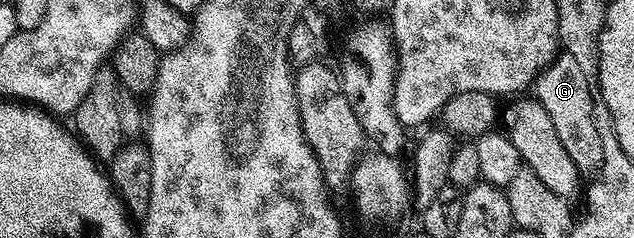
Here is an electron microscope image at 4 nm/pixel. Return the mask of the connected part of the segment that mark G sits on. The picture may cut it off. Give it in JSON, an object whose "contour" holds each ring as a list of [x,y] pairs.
{"contour":[[[559,53],[538,72],[532,84],[533,98],[544,105],[548,117],[552,117],[552,125],[564,144],[568,157],[572,157],[572,165],[583,176],[593,176],[604,161],[604,144],[600,141],[600,132],[596,130],[596,117],[592,113],[596,95],[592,90],[592,81],[584,77],[577,62],[570,55]]]}

